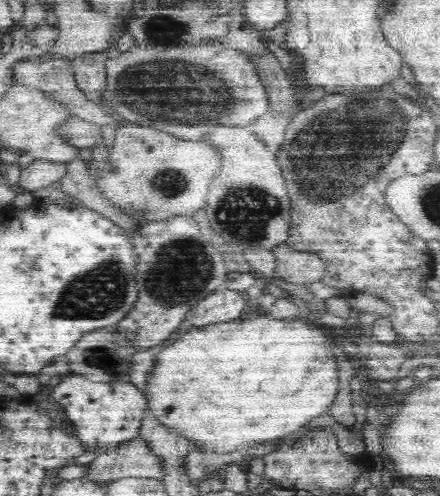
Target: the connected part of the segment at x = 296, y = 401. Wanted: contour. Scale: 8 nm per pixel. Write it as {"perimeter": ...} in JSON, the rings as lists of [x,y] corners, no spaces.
{"perimeter":[[[266,312],[260,314],[254,320],[244,320],[244,322],[229,321],[208,326],[192,327],[188,332],[184,332],[182,336],[178,336],[172,344],[168,344],[166,348],[162,348],[154,358],[154,366],[146,376],[146,390],[142,393],[146,401],[146,410],[152,413],[152,417],[156,419],[161,426],[168,431],[176,433],[190,442],[192,448],[200,451],[212,451],[213,453],[229,453],[241,451],[244,452],[250,446],[260,445],[267,441],[274,442],[288,437],[290,432],[296,432],[302,424],[306,424],[310,418],[320,416],[334,400],[336,394],[336,366],[332,360],[328,360],[326,348],[324,348],[324,340],[328,340],[328,336],[324,336],[320,330],[316,328],[308,328],[308,326],[318,326],[312,322],[286,322],[286,320],[272,320]]]}

